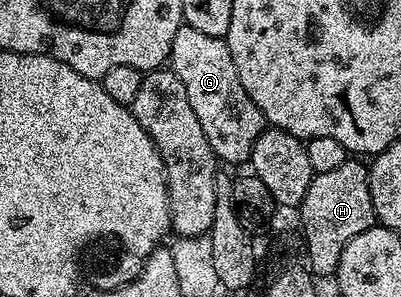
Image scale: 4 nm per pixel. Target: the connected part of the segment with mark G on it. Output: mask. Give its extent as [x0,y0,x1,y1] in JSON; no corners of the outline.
[170,23,266,164]

